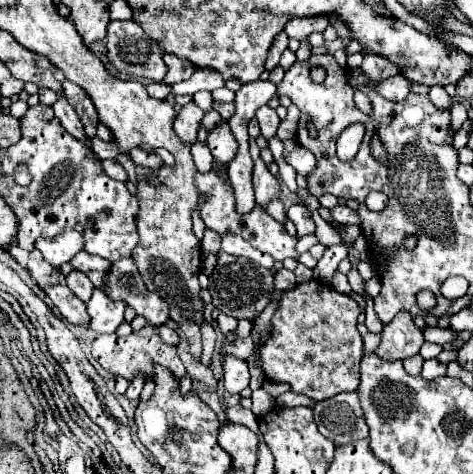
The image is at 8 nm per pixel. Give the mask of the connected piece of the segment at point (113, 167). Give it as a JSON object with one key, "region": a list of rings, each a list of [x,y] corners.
{"region":[[[114,159],[102,161],[102,167],[104,167],[106,175],[110,175],[110,177],[112,177],[112,179],[116,179],[116,181],[126,181],[126,179],[128,179],[126,169],[124,169],[118,161],[114,161]]]}

